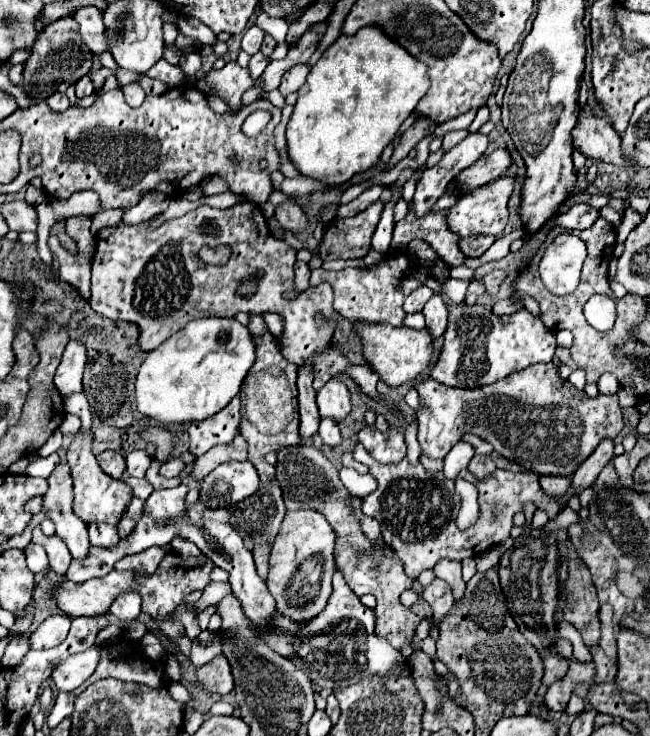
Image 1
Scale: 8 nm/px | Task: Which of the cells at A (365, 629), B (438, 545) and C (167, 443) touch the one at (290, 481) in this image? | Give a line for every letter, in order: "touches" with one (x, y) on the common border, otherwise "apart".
A: touches (382, 636)
B: touches (399, 560)
C: apart

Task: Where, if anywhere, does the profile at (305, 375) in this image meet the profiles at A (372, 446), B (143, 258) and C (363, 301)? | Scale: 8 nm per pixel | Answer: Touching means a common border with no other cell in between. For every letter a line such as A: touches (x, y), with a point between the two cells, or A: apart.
A: apart
B: touches (306, 366)
C: apart

